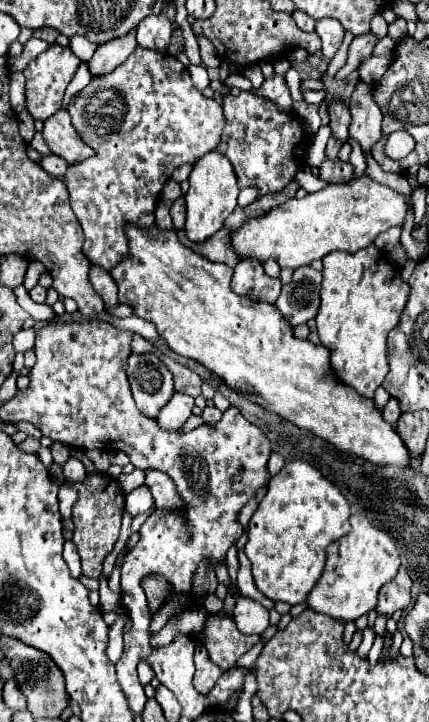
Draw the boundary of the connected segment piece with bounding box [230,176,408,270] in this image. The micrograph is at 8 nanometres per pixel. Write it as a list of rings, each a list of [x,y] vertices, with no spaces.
[[[362,176],[344,184],[330,184],[300,200],[292,198],[286,204],[272,208],[268,214],[248,218],[232,232],[230,244],[240,260],[256,260],[264,264],[264,260],[276,258],[280,268],[296,270],[336,250],[358,252],[368,248],[380,232],[404,224],[406,208],[408,204],[404,196],[368,176]]]

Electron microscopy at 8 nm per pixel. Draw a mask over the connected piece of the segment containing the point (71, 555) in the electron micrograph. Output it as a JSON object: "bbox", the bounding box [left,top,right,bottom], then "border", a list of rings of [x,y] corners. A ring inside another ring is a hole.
{"bbox":[64,540,82,580],"border":[[[68,540],[68,542],[64,544],[64,560],[66,560],[68,568],[70,568],[72,578],[78,580],[78,578],[82,576],[82,568],[80,568],[80,556],[78,556],[76,546],[72,544],[72,540]]]}

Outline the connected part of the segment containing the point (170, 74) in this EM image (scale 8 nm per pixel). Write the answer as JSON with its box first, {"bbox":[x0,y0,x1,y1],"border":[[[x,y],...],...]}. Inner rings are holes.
{"bbox":[64,46,224,270],"border":[[[136,46],[128,60],[114,68],[114,72],[94,76],[84,90],[72,96],[68,112],[76,132],[94,150],[94,156],[88,160],[70,164],[64,176],[70,192],[70,206],[84,230],[82,252],[92,264],[112,270],[128,254],[128,236],[124,226],[134,224],[136,228],[146,230],[156,224],[154,210],[158,206],[162,186],[170,180],[174,168],[186,162],[192,164],[218,146],[224,128],[224,112],[214,98],[206,98],[194,88],[188,70],[174,56],[140,46]]]}

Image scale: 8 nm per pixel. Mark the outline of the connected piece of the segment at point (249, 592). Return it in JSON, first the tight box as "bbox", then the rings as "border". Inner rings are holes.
{"bbox":[238,550,274,608],"border":[[[238,550],[238,558],[240,558],[240,572],[238,572],[238,588],[240,588],[240,594],[242,596],[246,596],[246,598],[254,598],[258,604],[262,604],[264,608],[272,608],[274,606],[274,602],[272,600],[268,600],[268,598],[264,598],[264,594],[256,588],[256,584],[254,584],[254,580],[252,580],[252,568],[250,568],[250,560],[246,558],[246,554],[242,552],[242,550]]]}

